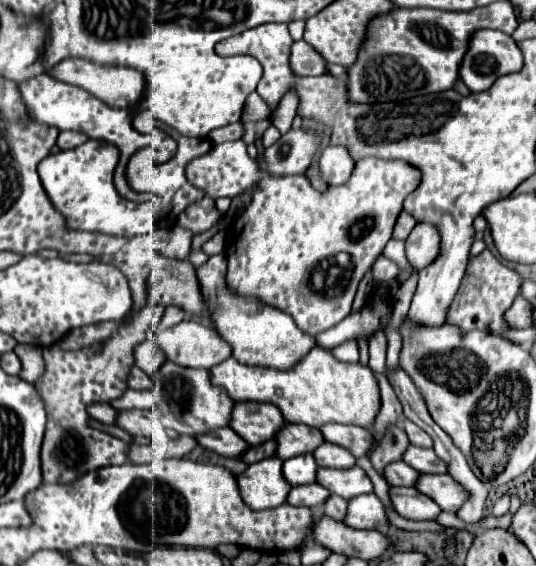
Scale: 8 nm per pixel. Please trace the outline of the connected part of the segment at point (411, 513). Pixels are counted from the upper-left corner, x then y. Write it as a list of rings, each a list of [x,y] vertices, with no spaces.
[[[396,487],[394,493],[390,493],[390,497],[392,497],[392,503],[396,507],[396,513],[406,517],[406,519],[436,521],[438,515],[442,513],[442,509],[434,503],[434,499],[426,497],[418,489]]]

